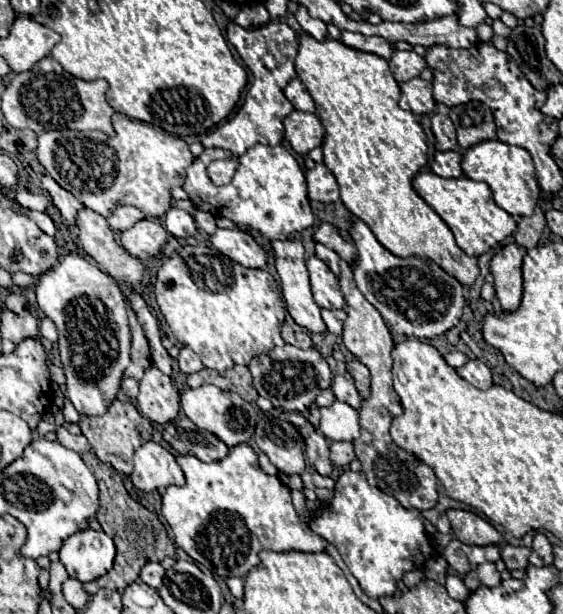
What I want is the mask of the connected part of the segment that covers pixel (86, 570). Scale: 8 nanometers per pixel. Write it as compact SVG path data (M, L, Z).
M78 530L68 536L60 548L60 562L66 566L70 578L90 582L104 576L116 556L114 540L104 530Z

